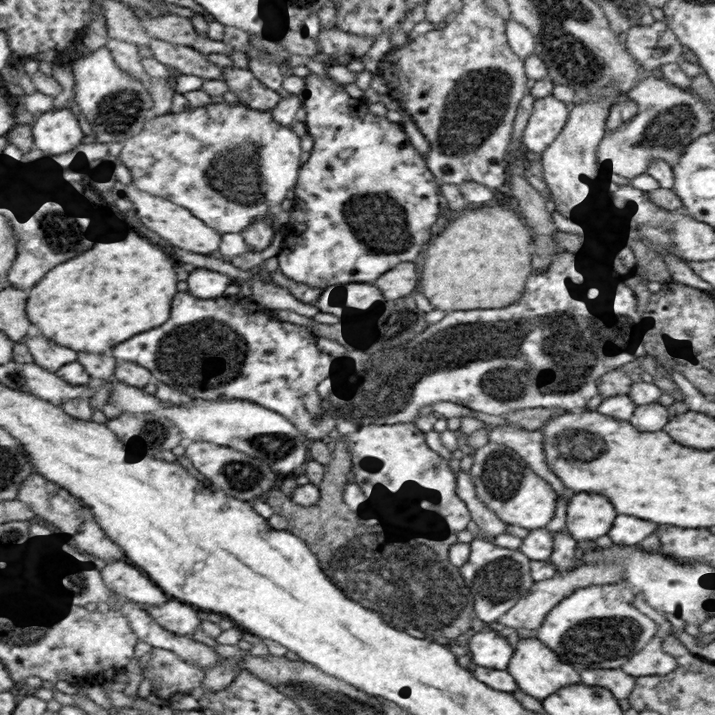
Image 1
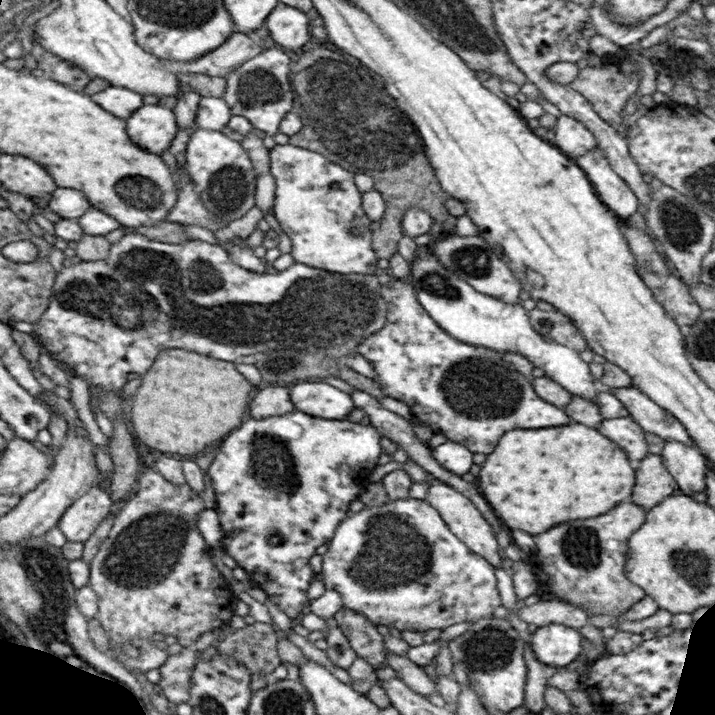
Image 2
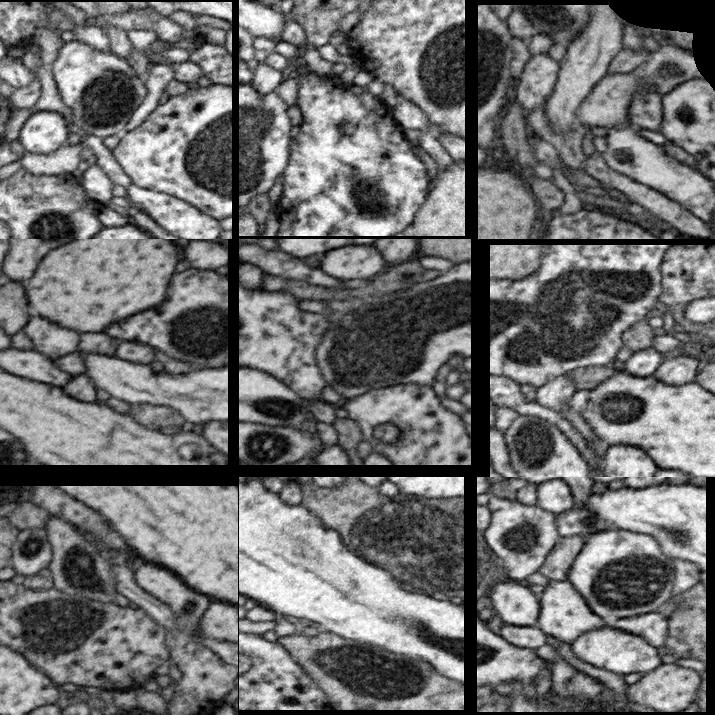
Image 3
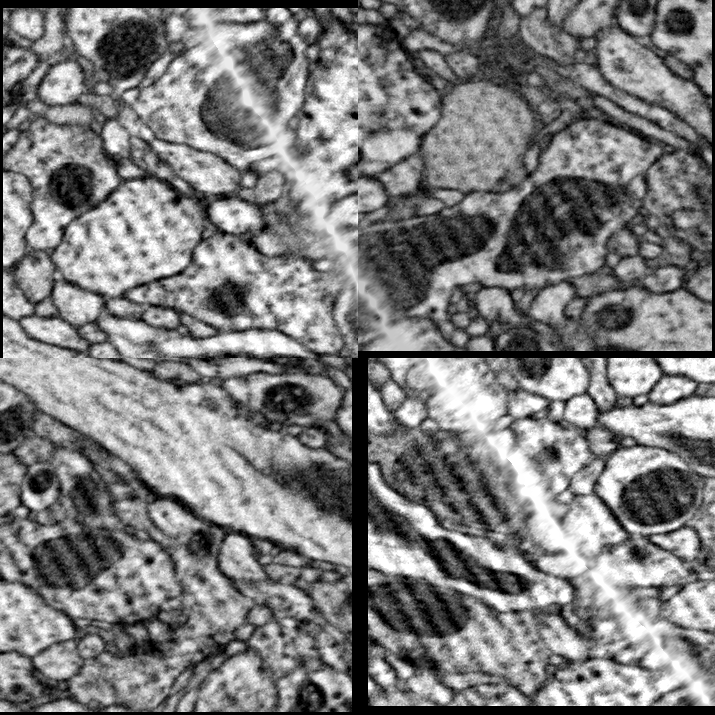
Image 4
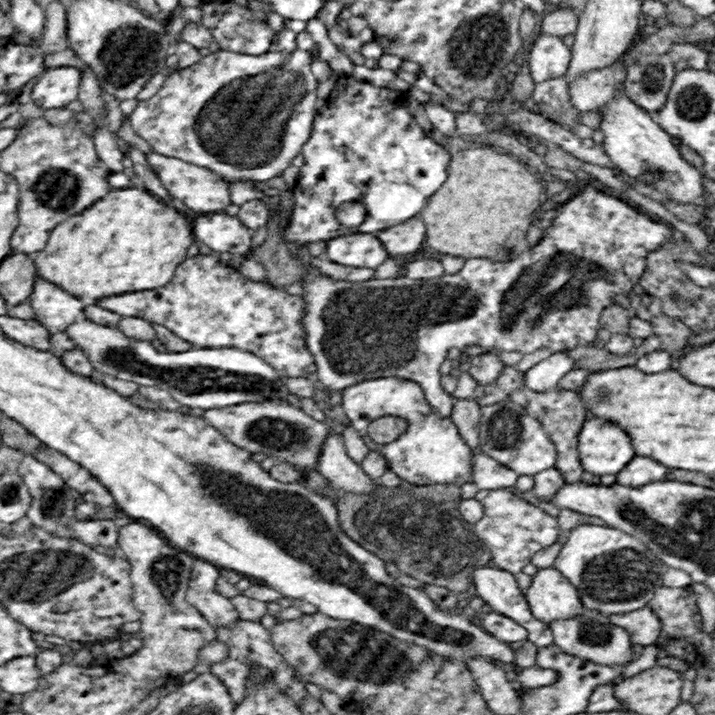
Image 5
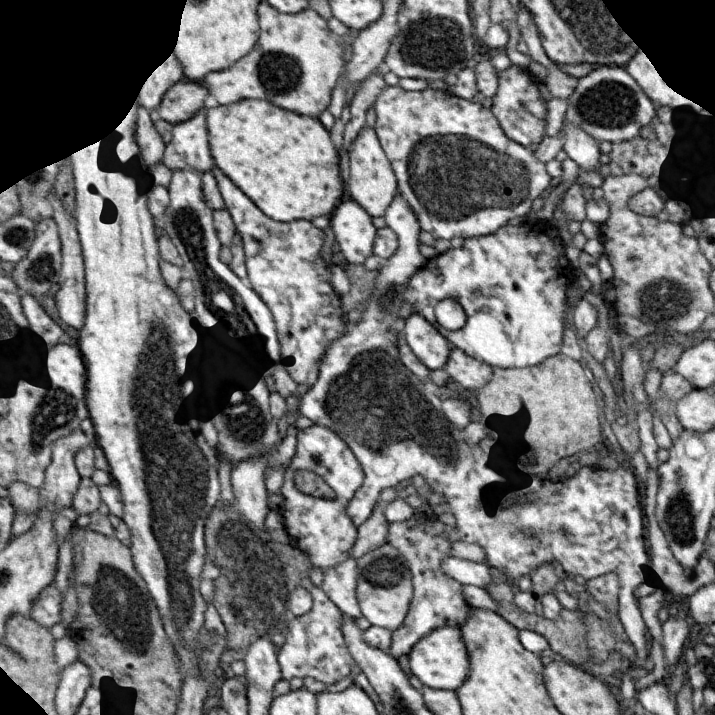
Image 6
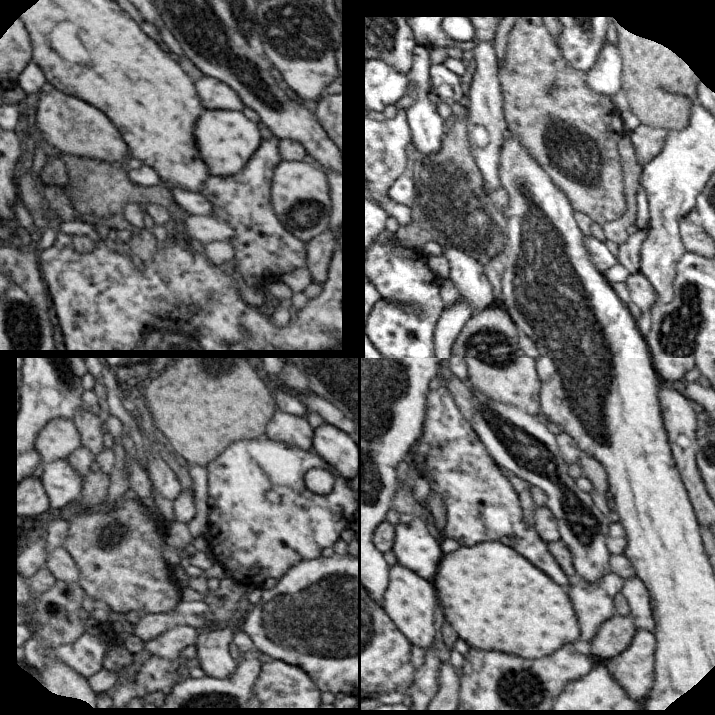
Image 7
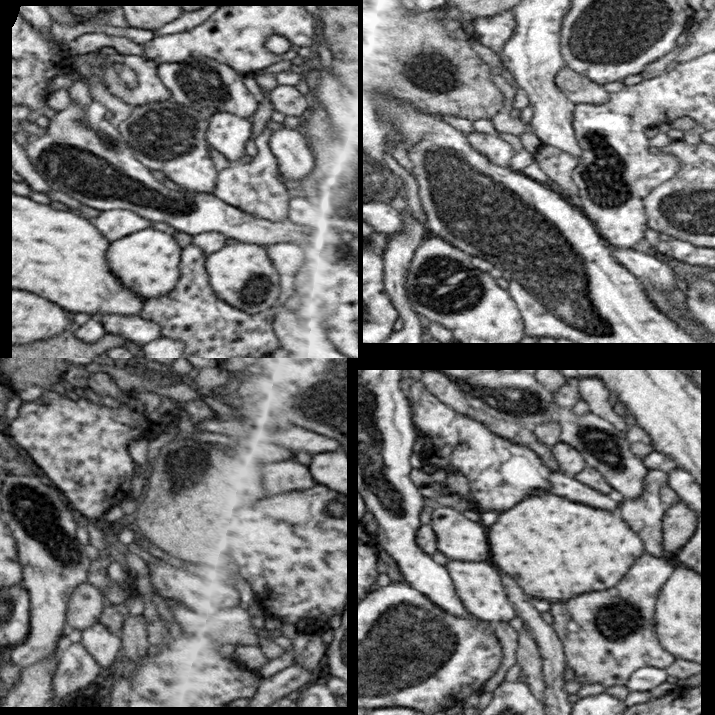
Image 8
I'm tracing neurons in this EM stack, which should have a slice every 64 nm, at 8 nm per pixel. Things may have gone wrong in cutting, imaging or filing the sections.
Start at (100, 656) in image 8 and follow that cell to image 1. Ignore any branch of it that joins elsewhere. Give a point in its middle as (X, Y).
(549, 115)

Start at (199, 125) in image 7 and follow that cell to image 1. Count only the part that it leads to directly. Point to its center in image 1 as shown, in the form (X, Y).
(590, 516)

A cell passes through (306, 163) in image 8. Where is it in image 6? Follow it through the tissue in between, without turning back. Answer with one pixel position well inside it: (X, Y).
(262, 669)

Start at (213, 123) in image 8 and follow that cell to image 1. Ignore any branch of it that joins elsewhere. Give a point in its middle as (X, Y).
(537, 669)

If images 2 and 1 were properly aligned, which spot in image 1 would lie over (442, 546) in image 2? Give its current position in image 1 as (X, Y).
(192, 193)

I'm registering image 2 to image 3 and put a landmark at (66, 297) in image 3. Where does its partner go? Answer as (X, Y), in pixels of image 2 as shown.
(598, 470)

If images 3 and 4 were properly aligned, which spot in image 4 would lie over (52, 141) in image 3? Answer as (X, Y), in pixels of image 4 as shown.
(71, 95)

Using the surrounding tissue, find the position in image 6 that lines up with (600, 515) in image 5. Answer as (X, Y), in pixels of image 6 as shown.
(384, 702)

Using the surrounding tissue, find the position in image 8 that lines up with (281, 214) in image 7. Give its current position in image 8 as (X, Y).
(230, 301)

